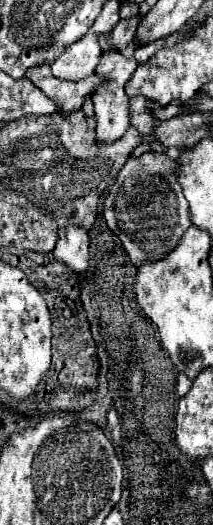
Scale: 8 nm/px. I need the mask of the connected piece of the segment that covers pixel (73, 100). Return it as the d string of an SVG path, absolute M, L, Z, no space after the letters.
M43 64L39 68L29 68L25 78L29 78L37 88L41 88L41 92L45 92L45 96L57 104L59 112L67 114L67 116L81 110L87 94L91 96L93 88L103 84L103 76L99 76L99 74L93 74L79 82L59 80L51 74L47 64Z

